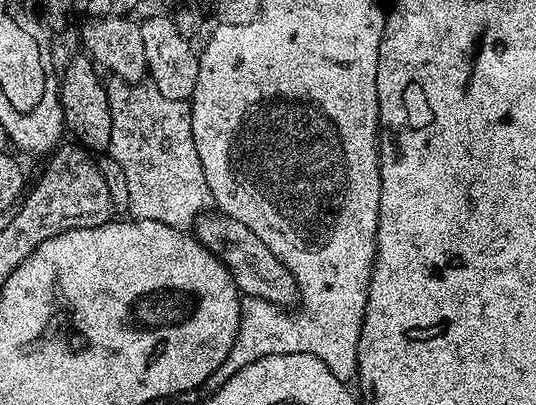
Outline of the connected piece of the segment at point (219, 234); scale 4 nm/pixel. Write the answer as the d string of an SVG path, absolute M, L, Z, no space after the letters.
M204 214L198 216L193 225L193 235L200 244L204 244L216 258L227 268L227 272L235 280L235 286L244 297L261 298L280 308L290 309L298 301L299 287L293 274L282 262L245 226L245 222L237 222L237 218L222 214Z

